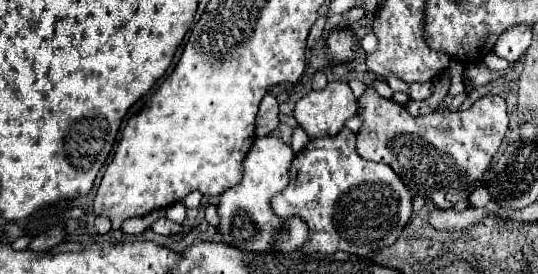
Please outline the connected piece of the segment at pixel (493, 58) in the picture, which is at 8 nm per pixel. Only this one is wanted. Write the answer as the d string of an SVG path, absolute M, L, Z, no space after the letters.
M493 51L483 59L485 61L485 65L489 67L489 69L493 69L493 71L501 71L501 69L505 69L505 67L509 67L509 61L507 59L501 59L501 57L497 57Z

